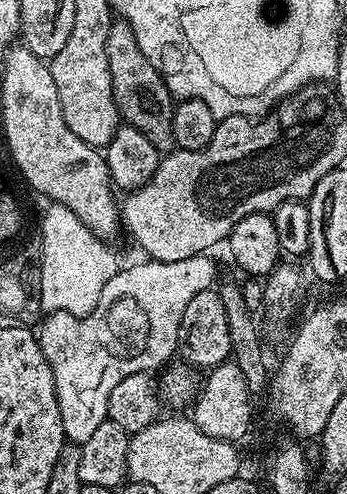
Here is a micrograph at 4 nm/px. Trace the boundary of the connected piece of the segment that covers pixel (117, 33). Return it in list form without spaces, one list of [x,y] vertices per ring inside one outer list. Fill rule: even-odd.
[[[119,17],[112,22],[109,41],[105,41],[105,53],[109,57],[113,101],[119,110],[120,120],[126,126],[137,129],[137,133],[149,137],[149,141],[153,141],[159,152],[170,152],[175,147],[173,113],[176,100],[165,85],[161,73],[157,73],[157,69],[149,65],[149,57],[141,53],[141,45],[137,45],[137,37],[133,37],[133,29],[126,19]]]

